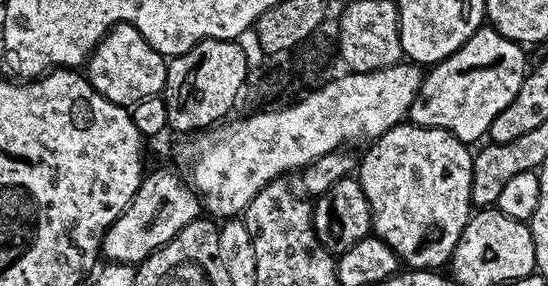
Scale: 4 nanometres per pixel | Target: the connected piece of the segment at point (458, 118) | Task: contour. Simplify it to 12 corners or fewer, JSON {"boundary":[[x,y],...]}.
{"boundary":[[490,25],[424,74],[410,122],[468,145],[517,97],[520,44]]}

